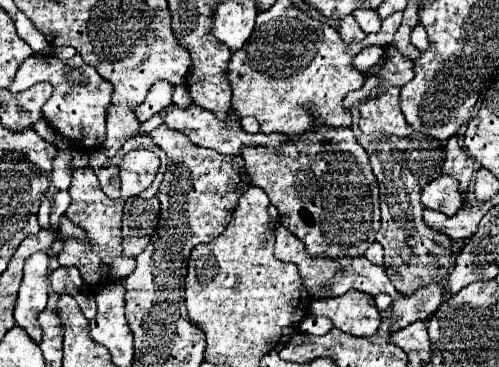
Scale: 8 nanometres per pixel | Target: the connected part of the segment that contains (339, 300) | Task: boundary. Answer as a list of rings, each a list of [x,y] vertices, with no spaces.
[[[357,290],[335,298],[315,298],[311,302],[311,314],[327,316],[333,326],[351,336],[375,336],[381,324],[373,296]]]

